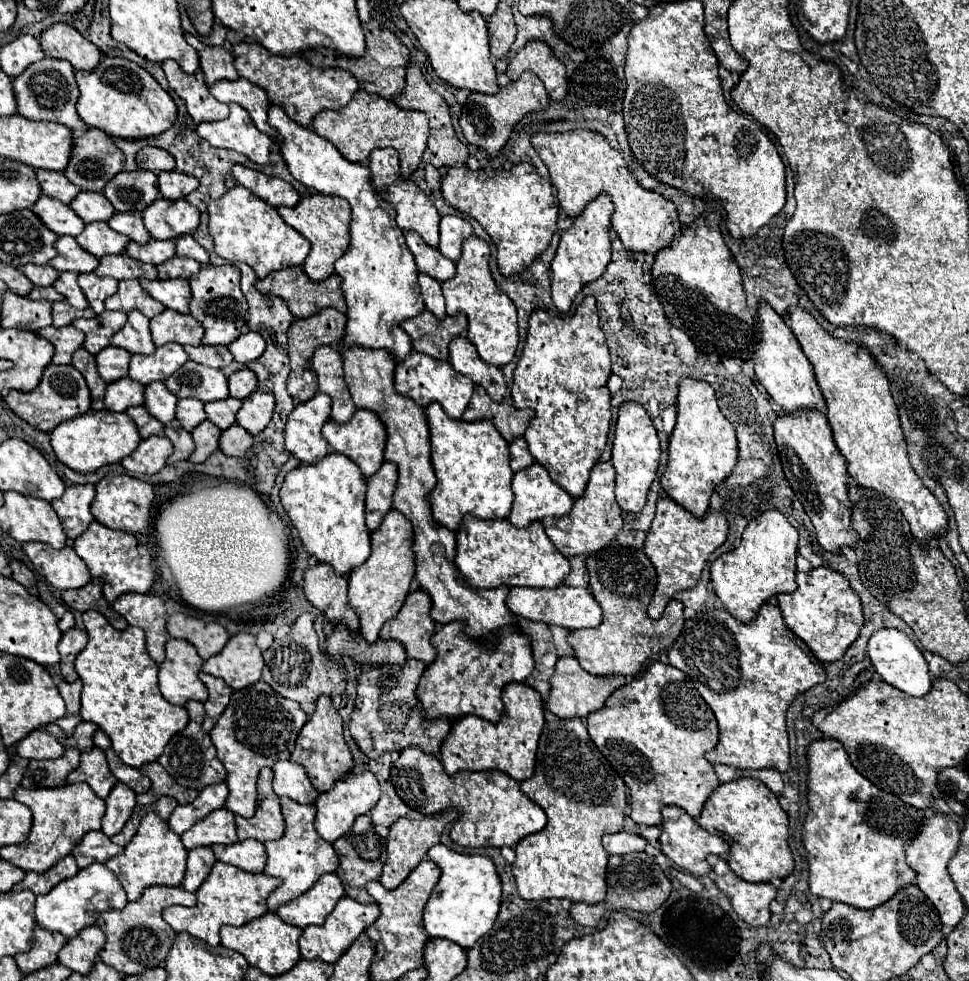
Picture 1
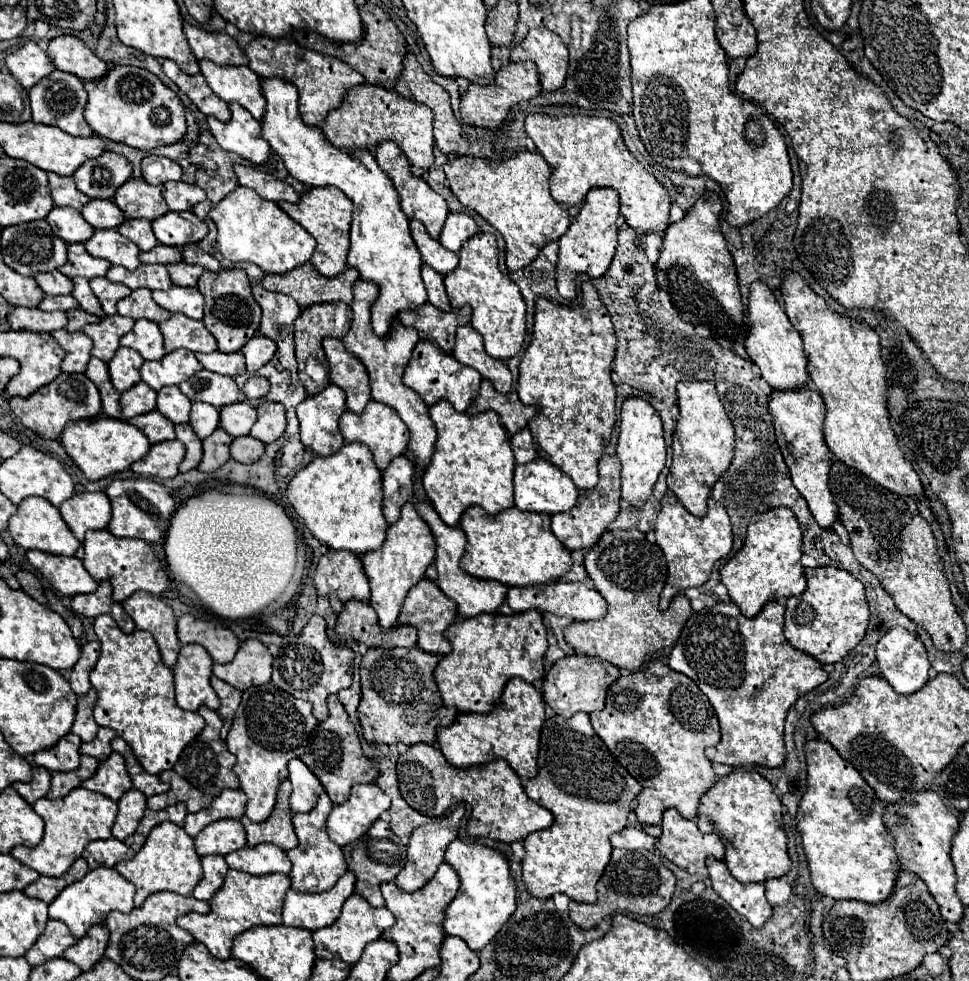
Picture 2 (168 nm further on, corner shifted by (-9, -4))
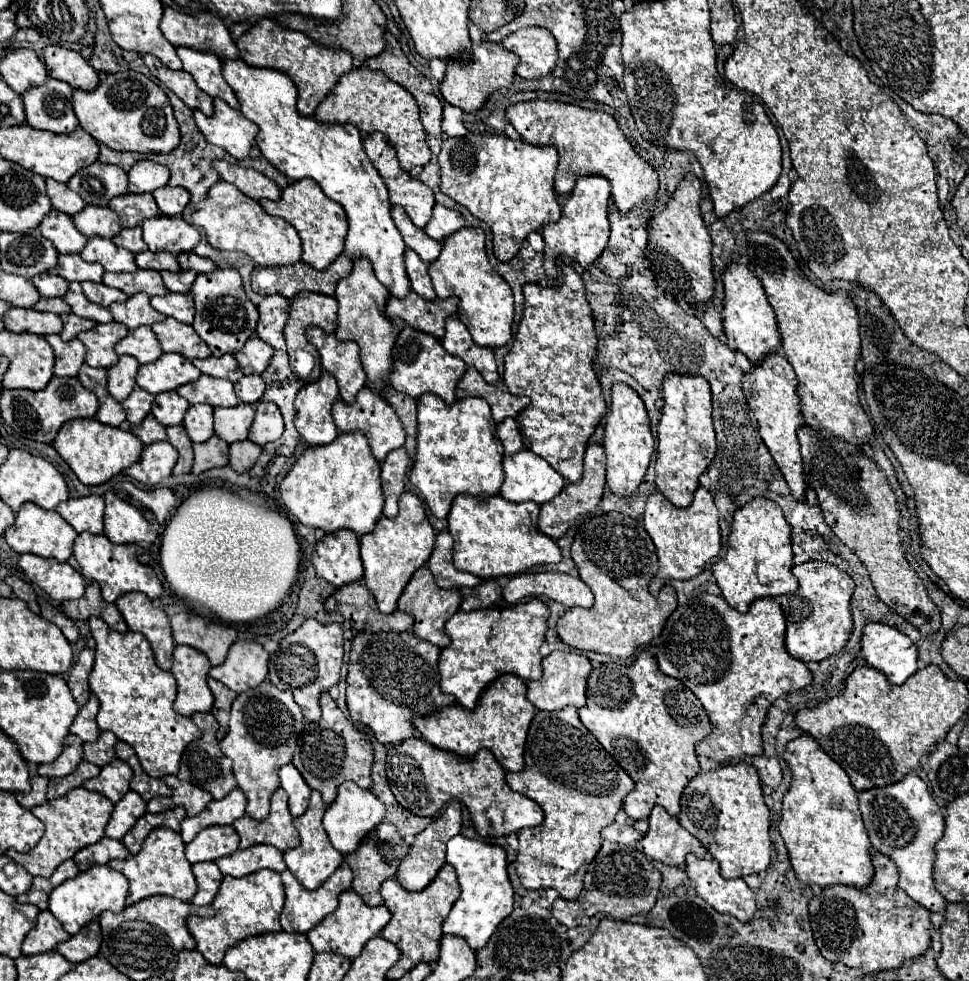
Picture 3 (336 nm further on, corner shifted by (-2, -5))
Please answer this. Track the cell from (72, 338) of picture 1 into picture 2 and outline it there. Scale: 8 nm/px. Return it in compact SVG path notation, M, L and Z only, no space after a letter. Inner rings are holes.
M56 330L52 332L52 338L66 352L66 358L62 360L62 372L68 372L68 374L84 372L90 360L92 340L84 332L68 332L68 330Z

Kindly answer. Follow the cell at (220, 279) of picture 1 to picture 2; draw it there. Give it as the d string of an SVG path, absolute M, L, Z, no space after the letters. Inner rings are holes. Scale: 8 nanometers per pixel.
M242 268L220 270L220 272L206 270L198 280L198 290L202 292L202 296L206 300L202 322L206 324L208 332L216 338L218 350L226 352L226 354L240 350L256 334L260 316L262 316L260 306L256 304L256 300L252 296L246 272Z

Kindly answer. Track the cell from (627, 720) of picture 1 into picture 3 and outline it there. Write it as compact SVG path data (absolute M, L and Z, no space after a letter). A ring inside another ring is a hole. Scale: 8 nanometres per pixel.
M641 651L631 663L607 661L591 671L587 681L587 705L579 709L579 717L605 747L605 751L611 753L613 759L625 769L625 773L629 773L629 777L635 781L633 793L629 793L623 801L625 813L633 821L639 821L649 817L653 805L663 805L669 815L677 817L681 811L679 801L685 785L701 773L695 755L695 743L703 741L711 733L709 717L699 699L679 679L661 673L657 659L651 653Z

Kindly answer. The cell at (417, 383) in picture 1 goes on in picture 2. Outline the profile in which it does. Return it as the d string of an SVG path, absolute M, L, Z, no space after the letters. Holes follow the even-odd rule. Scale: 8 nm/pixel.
M420 340L412 350L412 358L410 358L408 366L406 366L406 372L404 372L402 380L428 406L432 406L438 400L448 400L456 410L464 412L468 408L468 404L472 402L472 394L476 394L476 388L480 388L482 376L476 370L472 370L470 366L460 364L452 354L442 352L436 342Z

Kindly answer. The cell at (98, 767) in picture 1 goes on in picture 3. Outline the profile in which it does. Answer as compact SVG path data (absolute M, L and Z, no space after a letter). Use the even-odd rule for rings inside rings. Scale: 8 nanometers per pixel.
M113 759L111 763L107 763L101 769L101 773L97 777L85 781L83 787L89 791L97 791L97 793L105 795L109 801L117 803L129 791L131 775L133 775L133 771L125 761Z

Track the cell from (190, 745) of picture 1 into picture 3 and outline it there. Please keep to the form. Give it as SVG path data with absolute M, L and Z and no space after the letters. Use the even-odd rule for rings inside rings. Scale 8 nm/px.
M195 713L193 717L193 723L203 731L203 737L189 743L187 749L183 751L183 757L181 757L181 767L179 767L179 773L177 777L183 779L183 781L189 781L191 785L197 785L205 791L209 791L215 799L223 799L229 791L235 789L235 777L231 773L231 761L229 757L225 757L219 749L219 741L215 737L219 725L217 725L217 719L211 715L211 713Z

